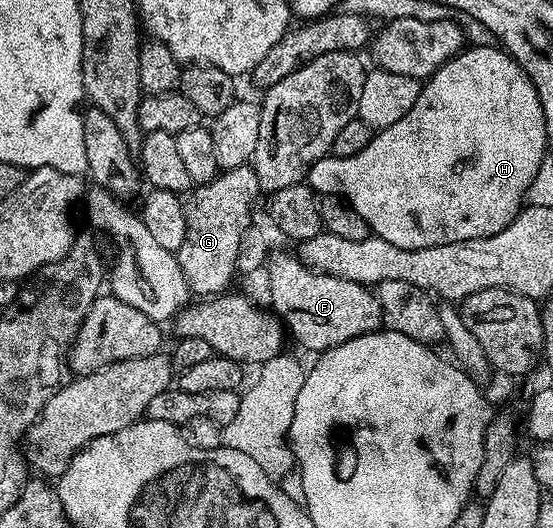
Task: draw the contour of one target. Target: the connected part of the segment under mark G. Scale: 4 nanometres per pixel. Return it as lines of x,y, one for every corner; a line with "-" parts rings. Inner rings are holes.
250,165
238,166
237,168
233,168
232,170
224,170
222,172
216,173
215,178
213,180
209,180
208,182
204,182
202,184
196,185
194,189
190,191
186,195
185,198
185,224
187,227
185,228
185,244
181,244
181,248
177,252
177,257
179,263
181,264
181,272
185,276
185,280
187,281
188,291
192,295
195,296
218,296
224,291
228,289
227,286
231,282
231,277
236,277
237,271
235,268
235,264
237,262
237,251
239,249
239,245
241,244
241,236
245,236
245,232
249,227
253,225
253,218
251,218
251,205
255,202
255,197
260,197
261,191
259,189
259,181
257,180
257,176
255,175
254,169

